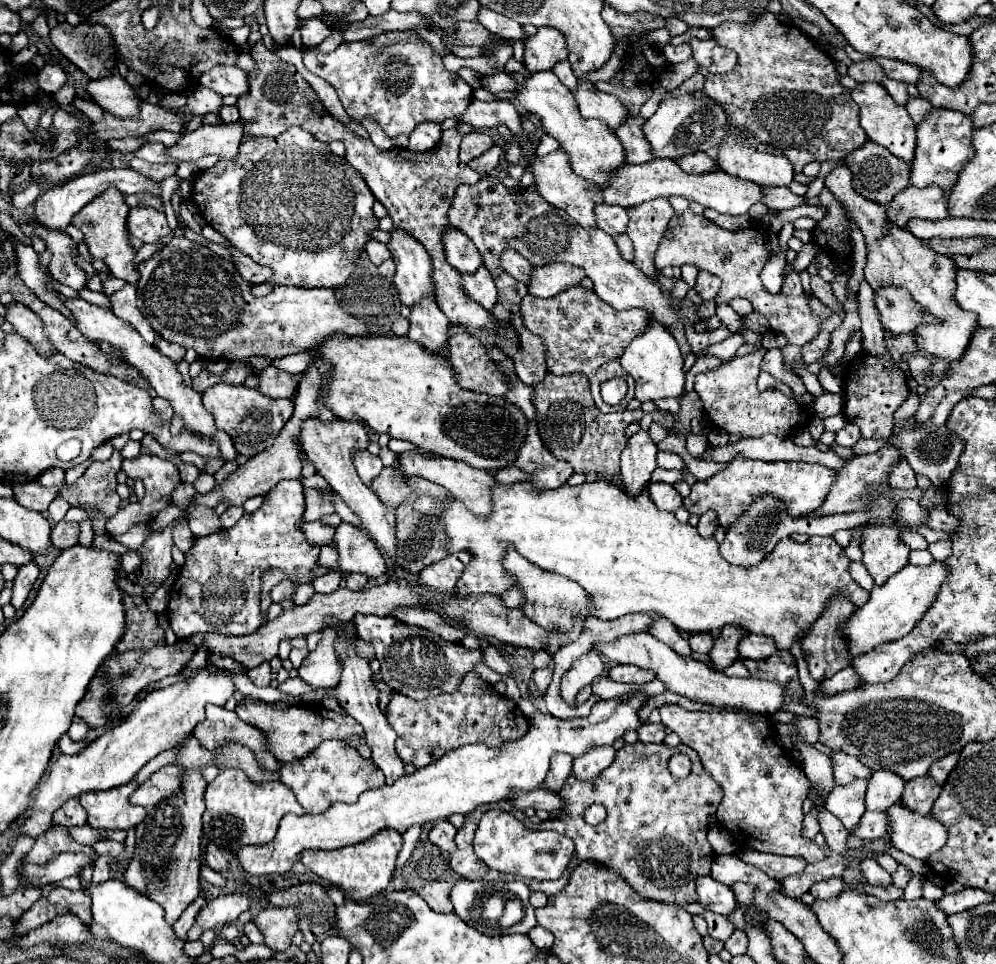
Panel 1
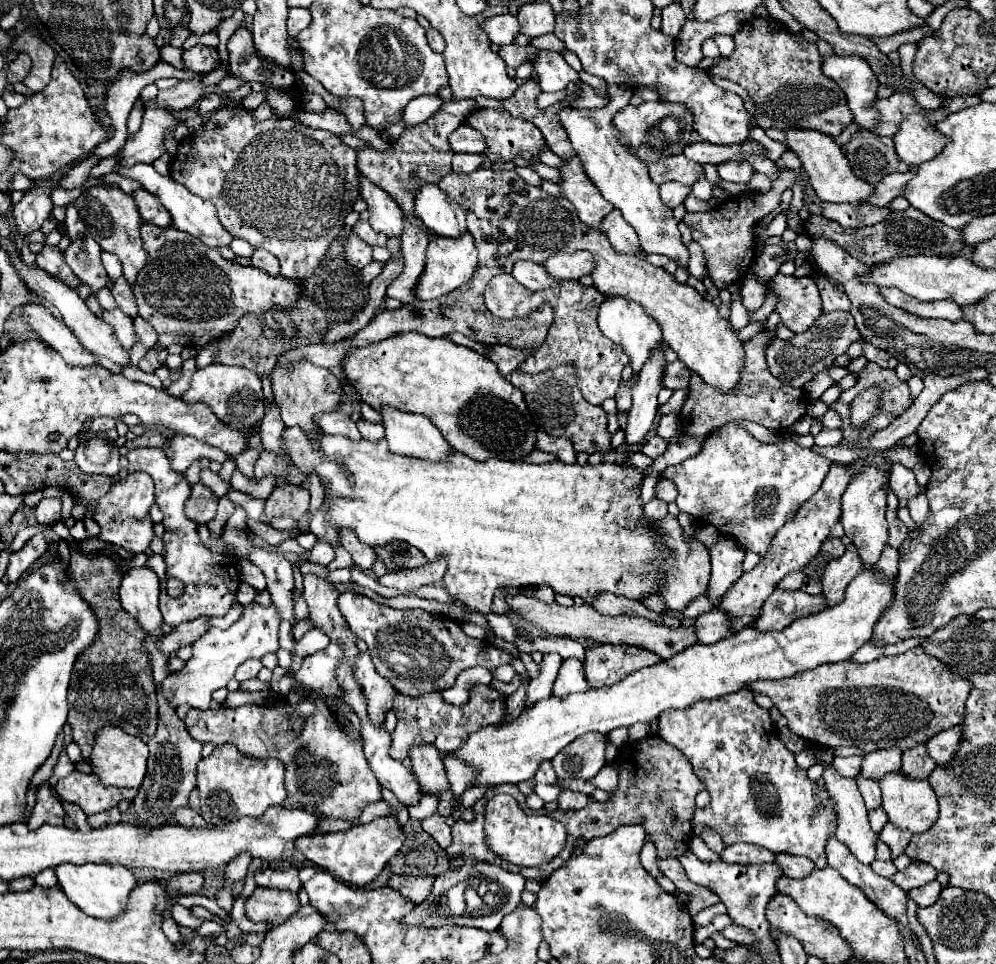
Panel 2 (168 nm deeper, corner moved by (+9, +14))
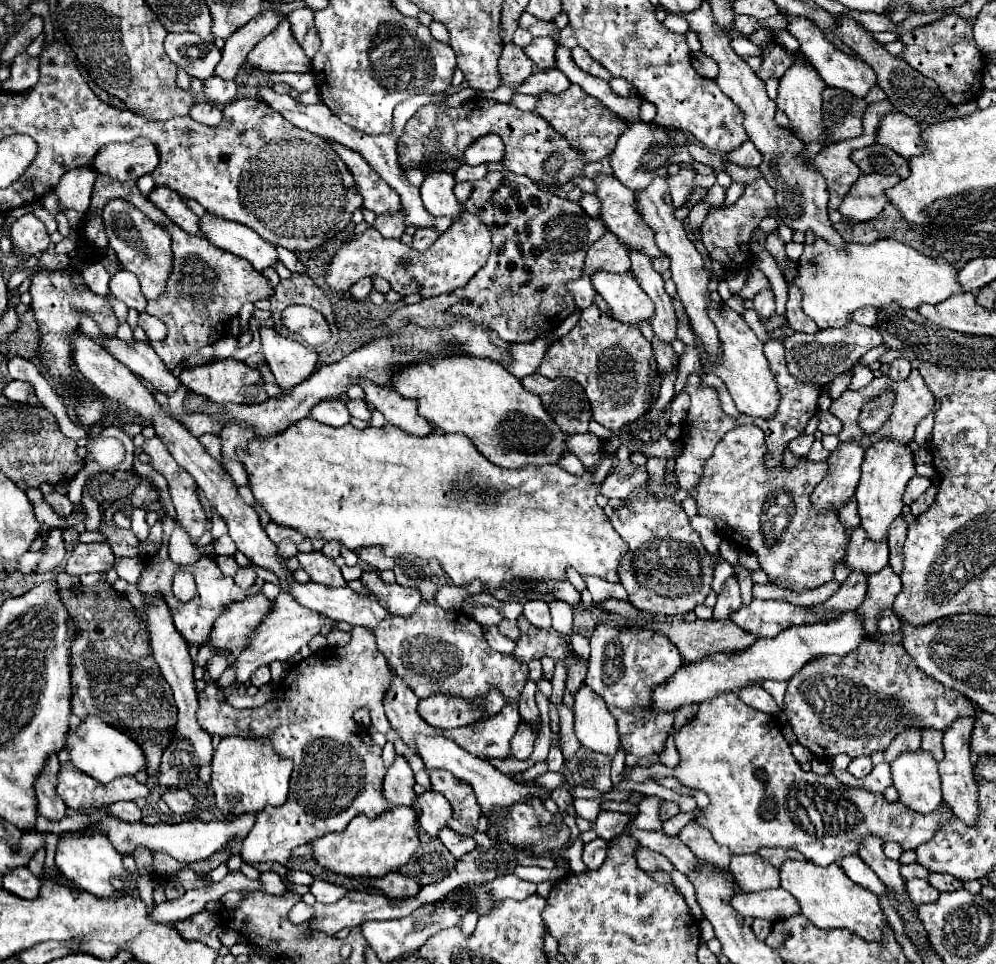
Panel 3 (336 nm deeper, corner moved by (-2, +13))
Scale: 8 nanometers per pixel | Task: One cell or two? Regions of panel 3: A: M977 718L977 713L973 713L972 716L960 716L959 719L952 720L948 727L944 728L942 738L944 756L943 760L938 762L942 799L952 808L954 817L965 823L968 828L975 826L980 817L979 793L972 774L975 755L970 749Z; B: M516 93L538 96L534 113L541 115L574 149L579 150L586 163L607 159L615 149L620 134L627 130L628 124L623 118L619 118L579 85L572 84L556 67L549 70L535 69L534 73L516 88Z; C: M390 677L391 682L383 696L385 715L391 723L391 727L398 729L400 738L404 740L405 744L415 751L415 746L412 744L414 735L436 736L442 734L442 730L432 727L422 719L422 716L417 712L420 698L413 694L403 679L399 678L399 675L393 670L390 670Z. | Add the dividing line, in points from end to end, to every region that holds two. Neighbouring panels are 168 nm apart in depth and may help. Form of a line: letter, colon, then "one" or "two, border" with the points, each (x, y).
A: one
B: two, border (572, 84), (559, 94), (541, 93), (537, 95)
C: one

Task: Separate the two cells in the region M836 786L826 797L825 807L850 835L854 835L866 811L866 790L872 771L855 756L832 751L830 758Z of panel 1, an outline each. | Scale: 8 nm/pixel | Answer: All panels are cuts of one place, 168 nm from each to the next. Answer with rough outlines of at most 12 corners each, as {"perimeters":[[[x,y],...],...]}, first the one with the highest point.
{"perimeters":[[[832,751],[836,785],[869,780],[872,771],[855,756]],[[868,780],[836,785],[825,807],[850,835],[866,811]]]}

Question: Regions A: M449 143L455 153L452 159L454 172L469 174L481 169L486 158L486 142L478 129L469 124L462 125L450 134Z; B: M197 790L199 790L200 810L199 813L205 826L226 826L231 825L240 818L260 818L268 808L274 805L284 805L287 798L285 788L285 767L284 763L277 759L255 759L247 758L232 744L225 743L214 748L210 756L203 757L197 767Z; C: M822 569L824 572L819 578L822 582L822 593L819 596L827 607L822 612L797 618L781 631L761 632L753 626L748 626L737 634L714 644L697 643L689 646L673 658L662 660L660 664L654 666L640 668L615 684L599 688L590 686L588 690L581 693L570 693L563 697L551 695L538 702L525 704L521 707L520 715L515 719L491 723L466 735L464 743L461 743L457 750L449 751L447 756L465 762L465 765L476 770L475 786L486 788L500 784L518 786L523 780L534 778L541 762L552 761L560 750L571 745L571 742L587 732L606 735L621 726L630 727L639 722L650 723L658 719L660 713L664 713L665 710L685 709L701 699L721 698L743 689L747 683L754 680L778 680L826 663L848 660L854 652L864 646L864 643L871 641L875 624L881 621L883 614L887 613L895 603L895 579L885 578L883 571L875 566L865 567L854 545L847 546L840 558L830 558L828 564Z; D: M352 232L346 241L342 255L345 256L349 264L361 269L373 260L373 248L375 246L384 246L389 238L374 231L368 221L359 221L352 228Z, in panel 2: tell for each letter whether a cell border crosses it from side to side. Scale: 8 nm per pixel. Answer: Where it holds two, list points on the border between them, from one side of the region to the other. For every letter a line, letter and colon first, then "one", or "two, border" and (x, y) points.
A: two, border (455, 153), (461, 151), (483, 153)
B: one
C: two, border (865, 567), (845, 587), (841, 600), (833, 606), (827, 607)
D: two, border (352, 233), (362, 240), (372, 248)

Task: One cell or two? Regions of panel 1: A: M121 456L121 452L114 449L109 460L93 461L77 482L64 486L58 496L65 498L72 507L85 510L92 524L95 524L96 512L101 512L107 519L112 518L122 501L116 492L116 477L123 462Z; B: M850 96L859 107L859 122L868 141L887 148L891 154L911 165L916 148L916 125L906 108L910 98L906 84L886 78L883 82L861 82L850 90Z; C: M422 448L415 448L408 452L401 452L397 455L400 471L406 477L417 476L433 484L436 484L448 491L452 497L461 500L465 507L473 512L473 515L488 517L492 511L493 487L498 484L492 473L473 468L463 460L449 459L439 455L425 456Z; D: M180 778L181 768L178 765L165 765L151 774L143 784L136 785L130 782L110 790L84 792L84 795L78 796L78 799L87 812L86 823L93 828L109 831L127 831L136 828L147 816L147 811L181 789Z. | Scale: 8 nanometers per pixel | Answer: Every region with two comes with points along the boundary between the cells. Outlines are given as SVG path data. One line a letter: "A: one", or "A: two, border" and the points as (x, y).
A: one
B: two, border (881, 83), (886, 91), (900, 105), (904, 106)
C: one
D: two, border (137, 785), (128, 796), (128, 800), (133, 804), (141, 805), (146, 811)

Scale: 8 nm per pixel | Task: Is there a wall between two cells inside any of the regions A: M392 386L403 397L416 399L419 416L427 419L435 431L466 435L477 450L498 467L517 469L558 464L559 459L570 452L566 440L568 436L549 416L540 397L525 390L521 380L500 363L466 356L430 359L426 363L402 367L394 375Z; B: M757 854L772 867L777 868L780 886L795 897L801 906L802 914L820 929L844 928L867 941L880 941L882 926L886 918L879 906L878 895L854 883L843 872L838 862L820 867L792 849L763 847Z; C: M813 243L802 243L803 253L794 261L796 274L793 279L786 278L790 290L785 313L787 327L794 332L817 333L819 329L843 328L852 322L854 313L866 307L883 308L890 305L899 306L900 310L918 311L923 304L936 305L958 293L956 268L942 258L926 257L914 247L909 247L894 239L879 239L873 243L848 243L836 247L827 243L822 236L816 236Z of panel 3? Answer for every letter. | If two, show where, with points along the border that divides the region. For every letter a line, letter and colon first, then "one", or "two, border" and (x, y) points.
A: one
B: two, border (803, 860), (788, 858), (778, 870)
C: two, border (789, 287), (793, 285), (799, 291), (800, 306), (818, 329)

